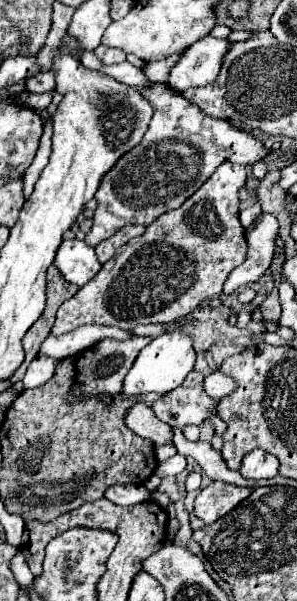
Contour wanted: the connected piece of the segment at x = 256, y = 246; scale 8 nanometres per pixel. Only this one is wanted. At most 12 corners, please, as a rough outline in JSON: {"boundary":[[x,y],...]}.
{"boundary":[[262,211],[246,234],[248,259],[222,293],[258,281],[270,267],[278,219]]}

